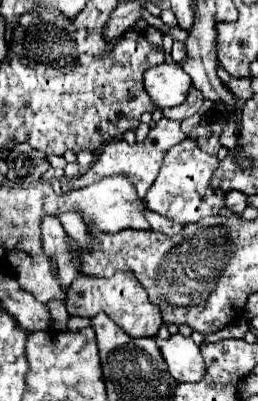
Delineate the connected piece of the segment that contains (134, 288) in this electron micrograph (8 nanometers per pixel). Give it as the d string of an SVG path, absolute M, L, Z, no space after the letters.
M115 273L111 279L83 279L83 275L79 275L67 291L65 307L73 317L95 317L97 313L105 313L129 337L155 337L163 323L161 309L149 303L147 291L131 273Z

